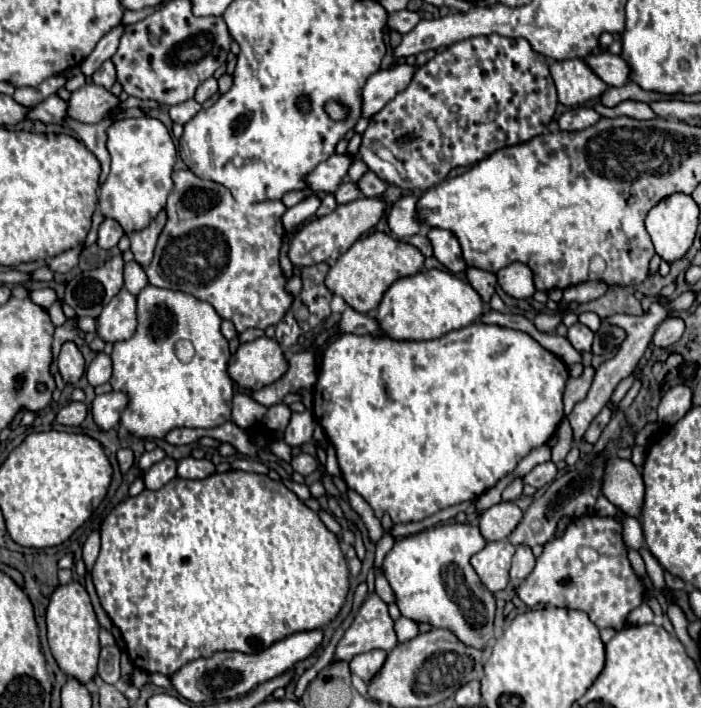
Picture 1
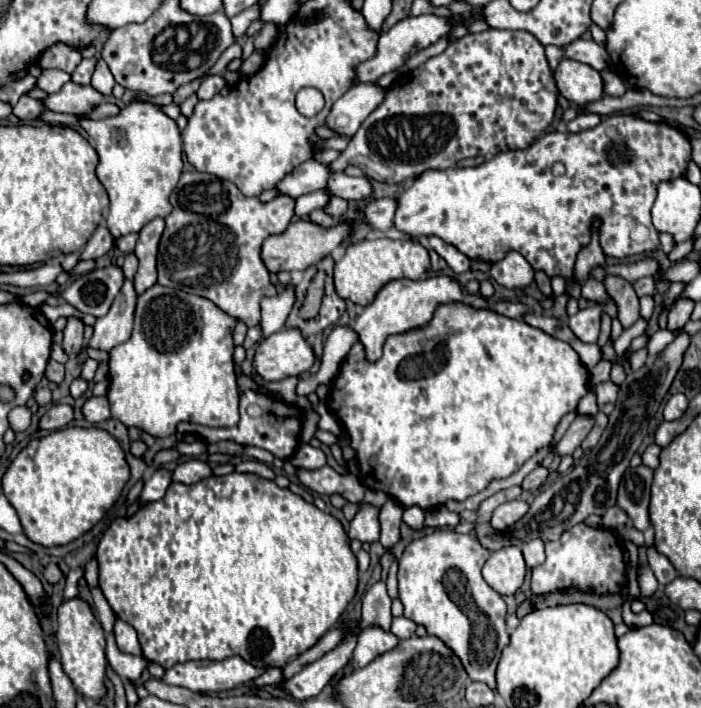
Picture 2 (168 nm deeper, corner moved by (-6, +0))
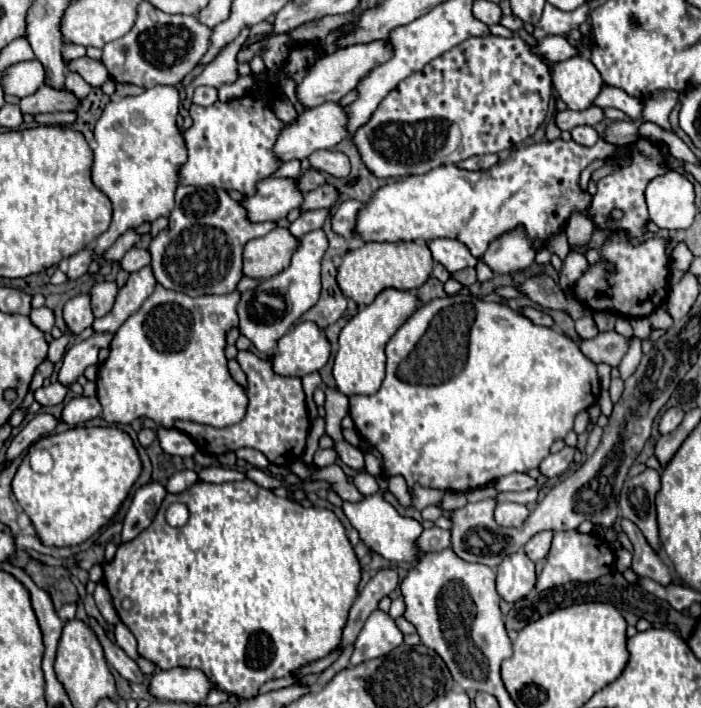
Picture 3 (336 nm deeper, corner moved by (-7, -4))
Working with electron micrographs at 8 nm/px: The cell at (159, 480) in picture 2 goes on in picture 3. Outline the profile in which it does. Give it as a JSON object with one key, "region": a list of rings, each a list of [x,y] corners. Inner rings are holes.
{"region":[[[150,482],[150,484],[136,490],[130,510],[122,522],[120,544],[134,540],[142,530],[146,530],[152,524],[156,510],[160,508],[164,496],[166,496],[166,490],[158,482]]]}

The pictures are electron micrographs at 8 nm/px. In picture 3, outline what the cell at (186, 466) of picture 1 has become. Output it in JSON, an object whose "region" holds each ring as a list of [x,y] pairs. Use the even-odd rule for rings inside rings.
{"region":[[[180,470],[180,472],[174,472],[170,478],[168,478],[168,482],[166,482],[166,492],[170,492],[170,494],[180,494],[180,492],[184,492],[186,488],[190,488],[194,482],[198,480],[198,476],[196,476],[196,472],[194,470]]]}

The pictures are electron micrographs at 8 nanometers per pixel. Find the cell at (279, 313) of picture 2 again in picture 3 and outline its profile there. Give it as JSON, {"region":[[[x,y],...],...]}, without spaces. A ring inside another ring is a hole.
{"region":[[[322,230],[308,232],[300,240],[300,246],[296,252],[292,252],[290,266],[282,272],[278,272],[272,278],[262,280],[256,288],[246,290],[240,294],[238,302],[238,330],[252,340],[252,344],[264,352],[272,354],[278,340],[296,324],[296,320],[308,312],[320,298],[320,262],[328,248],[326,234]]]}

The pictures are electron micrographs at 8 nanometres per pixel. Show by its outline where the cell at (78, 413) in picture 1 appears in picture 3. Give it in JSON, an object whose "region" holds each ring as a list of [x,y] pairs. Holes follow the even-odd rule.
{"region":[[[36,414],[10,442],[8,450],[6,450],[6,460],[4,460],[4,466],[8,466],[18,454],[22,454],[26,448],[30,448],[36,440],[40,440],[42,436],[50,434],[54,428],[56,428],[56,418],[50,416],[50,414]]]}

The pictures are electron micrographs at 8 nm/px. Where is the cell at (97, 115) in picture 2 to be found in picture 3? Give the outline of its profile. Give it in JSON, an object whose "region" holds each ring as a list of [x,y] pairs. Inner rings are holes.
{"region":[[[54,112],[54,114],[36,114],[38,124],[72,124],[76,120],[74,112]]]}

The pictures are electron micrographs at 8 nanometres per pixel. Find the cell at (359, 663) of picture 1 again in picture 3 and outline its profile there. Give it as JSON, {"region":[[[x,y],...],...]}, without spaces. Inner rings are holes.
{"region":[[[374,610],[354,642],[350,662],[360,664],[372,658],[386,656],[402,644],[402,632],[388,612]]]}

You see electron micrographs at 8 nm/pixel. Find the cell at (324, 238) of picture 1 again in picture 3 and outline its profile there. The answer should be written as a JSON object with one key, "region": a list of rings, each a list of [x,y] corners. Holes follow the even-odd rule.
{"region":[[[274,228],[266,236],[250,240],[242,254],[242,274],[254,280],[266,280],[288,266],[292,248],[298,240],[286,228]]]}

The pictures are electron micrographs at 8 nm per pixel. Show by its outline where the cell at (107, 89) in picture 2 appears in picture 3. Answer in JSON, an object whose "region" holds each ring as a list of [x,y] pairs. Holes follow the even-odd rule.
{"region":[[[88,56],[66,62],[66,70],[78,72],[94,88],[102,86],[108,80],[108,70],[102,66],[102,62],[96,62],[92,58],[88,58]]]}

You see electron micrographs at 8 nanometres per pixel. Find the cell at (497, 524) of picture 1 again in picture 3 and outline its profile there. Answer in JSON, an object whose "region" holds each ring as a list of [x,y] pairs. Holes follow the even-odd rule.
{"region":[[[502,502],[494,510],[494,518],[500,526],[522,526],[522,522],[528,518],[528,508],[524,504],[516,502]]]}

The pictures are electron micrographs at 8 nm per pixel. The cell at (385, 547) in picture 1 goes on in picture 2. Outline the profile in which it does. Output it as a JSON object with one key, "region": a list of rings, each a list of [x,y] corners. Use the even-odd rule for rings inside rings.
{"region":[[[407,508],[403,512],[402,520],[414,530],[421,530],[424,527],[423,512],[419,508]]]}

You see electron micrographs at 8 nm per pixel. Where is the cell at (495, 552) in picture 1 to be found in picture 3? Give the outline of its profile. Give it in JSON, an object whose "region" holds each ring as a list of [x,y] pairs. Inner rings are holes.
{"region":[[[524,550],[506,556],[498,566],[496,590],[506,602],[522,600],[536,584],[534,562],[526,556]]]}

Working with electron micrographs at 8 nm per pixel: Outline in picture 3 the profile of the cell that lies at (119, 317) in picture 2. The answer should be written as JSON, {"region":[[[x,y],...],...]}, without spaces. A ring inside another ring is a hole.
{"region":[[[92,334],[88,340],[72,344],[62,358],[62,366],[58,370],[58,382],[64,386],[74,384],[88,366],[98,364],[98,350],[108,348],[110,340],[112,334]]]}

